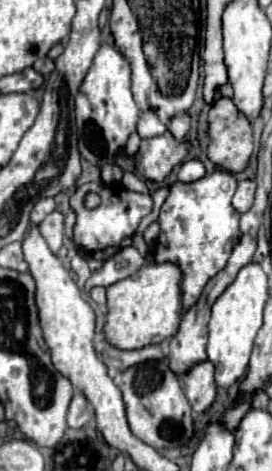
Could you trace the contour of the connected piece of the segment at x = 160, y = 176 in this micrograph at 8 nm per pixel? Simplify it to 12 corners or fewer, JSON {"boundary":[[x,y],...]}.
{"boundary":[[170,132],[142,140],[136,170],[162,182],[186,162],[192,142]]}

